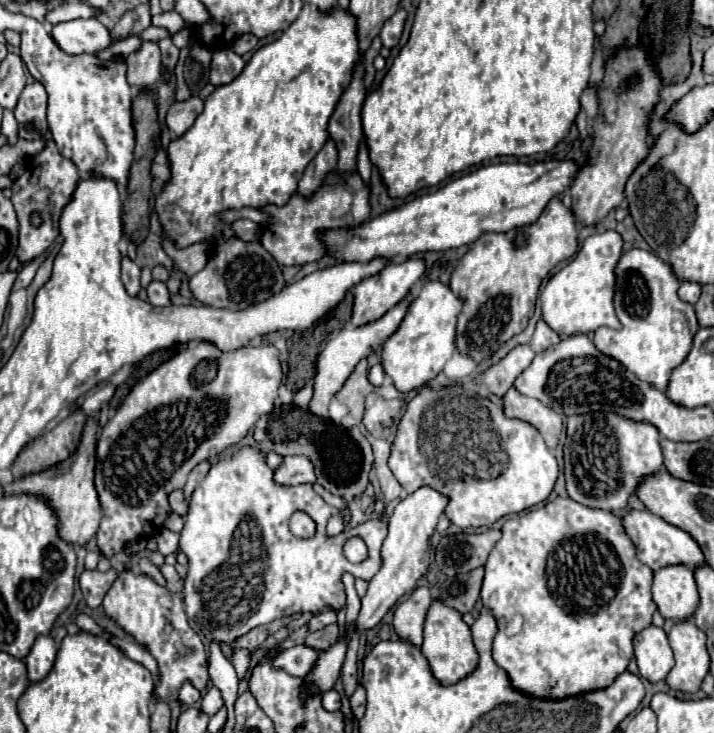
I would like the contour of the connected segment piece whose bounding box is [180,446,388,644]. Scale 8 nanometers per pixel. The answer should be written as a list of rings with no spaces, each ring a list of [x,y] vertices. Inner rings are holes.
[[[244,446],[236,456],[212,464],[204,482],[194,490],[190,498],[190,508],[186,514],[184,528],[180,532],[180,550],[188,556],[188,576],[184,578],[184,610],[188,622],[198,628],[206,644],[232,644],[236,638],[248,634],[252,628],[272,622],[282,616],[296,612],[318,614],[324,606],[332,606],[336,612],[344,606],[346,594],[342,586],[342,572],[352,570],[354,578],[372,580],[380,570],[380,548],[388,526],[384,520],[368,520],[358,528],[344,530],[338,538],[326,538],[326,522],[330,516],[342,514],[344,524],[348,524],[348,508],[338,510],[322,500],[312,488],[312,484],[298,486],[276,486],[272,480],[272,468],[266,466],[264,454],[256,448]],[[294,512],[312,514],[316,522],[316,534],[302,540],[290,532],[290,518]],[[350,538],[362,538],[368,546],[368,558],[360,564],[350,564],[344,556],[344,544]]]

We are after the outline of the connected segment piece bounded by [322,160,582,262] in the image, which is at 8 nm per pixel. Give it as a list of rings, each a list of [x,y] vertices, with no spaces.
[[[576,160],[480,166],[478,170],[444,184],[434,194],[418,196],[354,230],[326,232],[322,240],[328,246],[328,252],[334,252],[342,262],[368,262],[376,256],[408,258],[410,254],[428,250],[444,252],[476,242],[484,232],[510,232],[534,224],[546,204],[570,186],[580,168],[582,166]]]

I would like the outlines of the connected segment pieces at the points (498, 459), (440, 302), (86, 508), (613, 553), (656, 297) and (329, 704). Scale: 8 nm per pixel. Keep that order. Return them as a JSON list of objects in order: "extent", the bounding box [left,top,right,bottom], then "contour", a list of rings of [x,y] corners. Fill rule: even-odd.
[{"extent":[388,386,558,528],"contour":[[[436,386],[436,388],[422,388],[410,402],[408,402],[408,408],[398,424],[398,434],[396,434],[396,440],[392,444],[392,454],[390,454],[390,460],[388,460],[388,466],[390,470],[394,472],[394,476],[398,478],[398,482],[404,486],[404,490],[410,494],[414,492],[416,488],[420,486],[436,486],[436,490],[440,490],[442,494],[446,494],[450,498],[448,502],[448,508],[446,508],[446,516],[450,518],[452,524],[460,526],[460,528],[490,528],[496,520],[508,516],[508,514],[516,514],[516,512],[522,512],[530,506],[536,506],[540,502],[544,502],[552,488],[554,488],[554,482],[558,478],[558,462],[554,458],[554,454],[546,448],[542,436],[536,432],[536,428],[532,428],[528,422],[522,422],[522,420],[510,420],[504,416],[502,412],[502,404],[498,400],[486,400],[486,398],[480,398],[476,392],[472,390],[466,390],[462,386],[452,386],[452,388],[442,388],[442,386]]]},{"extent":[382,282,462,392],"contour":[[[428,282],[418,292],[416,300],[410,304],[406,318],[400,328],[386,340],[382,348],[382,366],[390,376],[398,392],[410,392],[426,386],[434,380],[444,364],[454,354],[454,334],[456,334],[456,316],[462,308],[460,298],[456,298],[444,284]]]},{"extent":[2,418,102,546],"contour":[[[88,418],[86,428],[82,432],[82,440],[78,450],[64,462],[56,464],[54,468],[48,468],[44,472],[38,474],[30,474],[26,478],[18,478],[12,484],[4,486],[2,492],[4,496],[20,496],[20,494],[30,494],[30,496],[40,496],[44,500],[48,500],[48,504],[52,506],[52,510],[58,516],[58,532],[60,538],[68,544],[78,544],[78,546],[86,546],[90,538],[94,538],[100,518],[102,518],[102,510],[100,510],[100,502],[98,502],[98,494],[94,488],[94,464],[96,464],[96,420]]]},{"extent":[482,498,656,700],"contour":[[[556,498],[552,502],[546,502],[538,510],[528,510],[520,516],[506,520],[502,526],[502,538],[492,548],[484,568],[486,576],[482,584],[482,602],[490,606],[498,623],[492,656],[496,664],[506,670],[512,688],[516,688],[516,692],[524,692],[524,696],[540,696],[542,700],[562,700],[564,696],[576,696],[576,692],[594,692],[596,688],[608,688],[608,684],[612,684],[612,680],[616,680],[620,672],[626,672],[628,662],[634,658],[632,640],[638,632],[642,632],[652,624],[652,614],[656,612],[656,604],[650,592],[654,572],[636,558],[636,548],[624,530],[622,518],[606,510],[594,510],[582,506],[570,498]]]},{"extent":[594,248,698,390],"contour":[[[632,248],[624,252],[614,274],[614,308],[622,328],[598,328],[594,334],[594,344],[600,352],[616,358],[624,364],[624,368],[640,376],[640,380],[664,390],[668,386],[670,372],[686,358],[698,330],[694,308],[678,298],[678,278],[672,268],[650,250]]]},{"extent":[322,690,340,710],"contour":[[[328,690],[322,695],[322,706],[326,710],[340,710],[340,694],[336,690]]]}]

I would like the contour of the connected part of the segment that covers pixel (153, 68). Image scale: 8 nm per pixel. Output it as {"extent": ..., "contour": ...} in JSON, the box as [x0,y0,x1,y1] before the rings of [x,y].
{"extent":[126,42,162,90],"contour":[[[142,42],[140,50],[130,54],[126,58],[128,66],[128,84],[134,88],[152,88],[156,90],[156,84],[162,76],[162,64],[160,64],[160,48],[156,42]]]}

